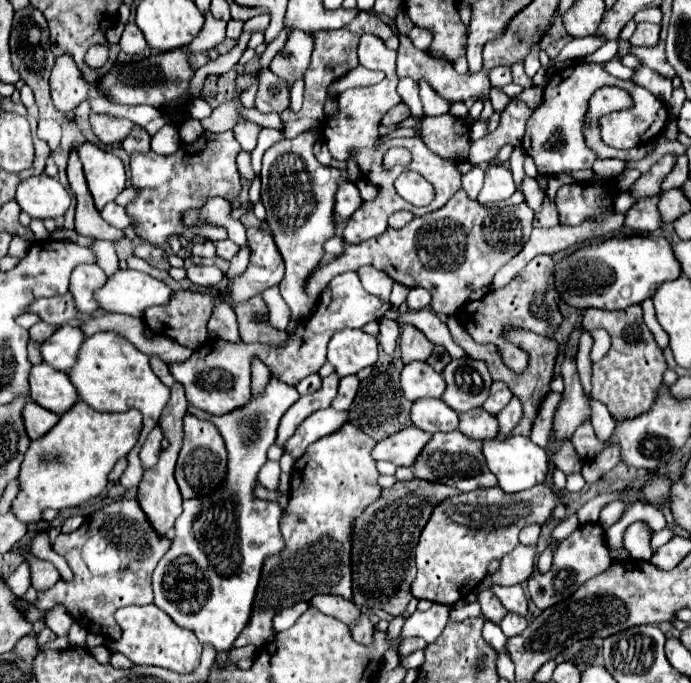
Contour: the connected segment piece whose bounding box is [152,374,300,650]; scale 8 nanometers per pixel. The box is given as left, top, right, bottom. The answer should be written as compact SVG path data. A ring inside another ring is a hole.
M274 374L270 376L262 394L252 396L248 404L228 412L226 416L210 416L210 420L220 430L226 450L228 450L228 468L226 480L218 486L218 490L208 492L200 498L184 500L184 512L176 520L176 538L166 552L166 556L158 562L152 574L152 590L154 604L164 610L178 626L192 630L200 642L210 642L216 650L230 650L232 642L238 638L242 628L250 622L252 602L256 596L256 588L260 584L262 564L270 556L276 556L284 550L284 540L280 534L280 518L282 512L275 501L256 498L256 480L262 464L266 464L266 452L276 442L276 430L284 416L284 412L300 398L296 386L278 380Z

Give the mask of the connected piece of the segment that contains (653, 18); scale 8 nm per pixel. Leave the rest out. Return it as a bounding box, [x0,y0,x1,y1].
[634,8,662,24]

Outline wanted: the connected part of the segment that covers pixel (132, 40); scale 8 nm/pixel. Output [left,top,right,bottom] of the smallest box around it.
[120,22,146,54]

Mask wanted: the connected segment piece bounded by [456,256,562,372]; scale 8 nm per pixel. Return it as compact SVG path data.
M536 256L504 288L492 290L480 300L466 302L456 314L456 318L462 322L466 332L476 342L498 344L498 350L502 352L504 364L510 366L514 372L522 372L528 364L528 358L526 358L524 350L502 340L502 328L504 326L520 326L520 328L526 328L526 330L532 330L536 334L552 338L554 332L558 330L560 322L562 322L562 314L558 310L558 296L556 296L554 286L552 286L552 270L554 270L554 262L550 256Z

